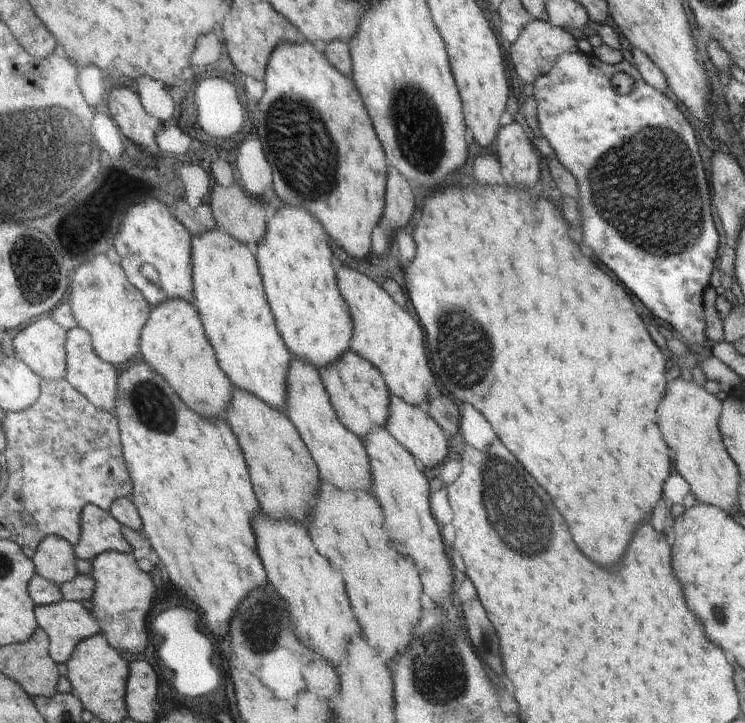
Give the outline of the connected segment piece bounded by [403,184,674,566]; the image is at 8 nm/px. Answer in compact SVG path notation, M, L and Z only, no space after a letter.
M482 184L468 188L436 188L432 196L424 199L420 220L414 224L416 256L403 268L404 289L416 308L418 318L422 320L422 328L426 328L426 336L430 336L430 360L434 360L434 370L438 372L444 388L460 402L468 402L484 414L502 444L506 444L506 448L510 448L510 452L514 452L514 456L518 456L518 460L522 460L522 464L534 472L534 480L538 480L538 484L542 484L542 488L554 496L554 504L558 504L558 512L566 516L566 524L570 524L570 532L574 532L578 548L582 548L582 552L586 552L586 556L590 556L590 560L596 564L610 566L622 558L636 526L642 520L650 520L650 510L654 504L666 500L666 484L670 476L674 476L674 450L664 444L654 420L656 408L670 386L670 360L666 360L662 344L650 336L650 324L646 324L646 316L638 312L638 300L634 300L634 294L622 284L622 280L618 280L618 276L614 276L614 272L608 268L602 268L598 260L590 260L590 256L582 252L582 244L574 240L570 224L566 224L562 212L552 202L542 198L534 204L534 212L524 214L520 210L520 196L524 192L526 190L522 186L510 188Z

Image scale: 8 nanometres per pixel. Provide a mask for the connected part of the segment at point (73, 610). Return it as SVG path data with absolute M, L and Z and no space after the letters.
M64 600L51 605L37 605L36 611L39 626L49 632L51 638L51 655L58 663L67 663L73 658L73 654L76 652L80 642L103 632L99 620L80 601Z

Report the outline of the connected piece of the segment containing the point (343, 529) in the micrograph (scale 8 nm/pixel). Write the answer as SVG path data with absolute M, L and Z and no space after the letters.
M324 482L320 488L322 498L314 500L318 502L318 506L314 506L314 520L306 522L310 524L310 536L314 536L318 552L346 576L354 612L358 612L358 620L362 620L362 634L370 640L370 648L376 646L378 656L388 662L410 642L412 628L422 616L420 572L410 558L400 556L392 548L382 530L382 508L372 496L366 492L344 492Z

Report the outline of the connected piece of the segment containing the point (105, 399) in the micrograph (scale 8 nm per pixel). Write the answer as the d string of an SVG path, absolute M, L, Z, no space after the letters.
M80 326L69 330L69 374L67 379L83 392L98 408L114 411L116 380L118 374L113 364L108 364L98 353L93 343L93 333Z

